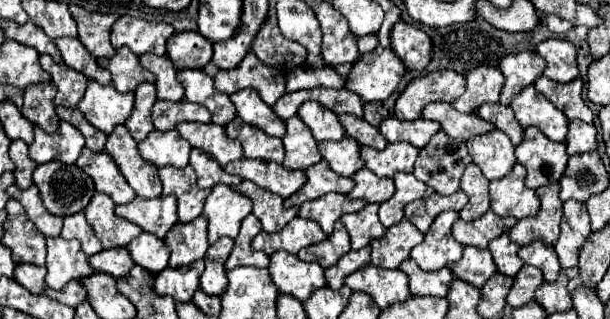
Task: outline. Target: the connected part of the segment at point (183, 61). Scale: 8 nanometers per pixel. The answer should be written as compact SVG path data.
M175 33L167 41L167 53L175 69L203 69L213 55L213 43L199 33Z

